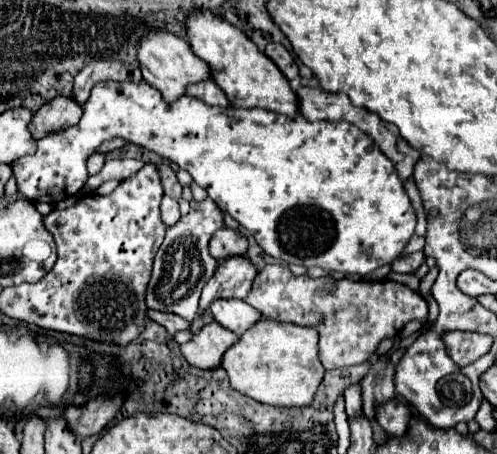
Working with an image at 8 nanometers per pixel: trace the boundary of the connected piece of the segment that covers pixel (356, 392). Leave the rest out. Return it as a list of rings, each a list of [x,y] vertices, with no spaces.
[[[354,385],[352,389],[348,389],[348,393],[344,395],[346,401],[346,413],[348,417],[354,417],[362,411],[362,397],[360,397],[360,385]]]

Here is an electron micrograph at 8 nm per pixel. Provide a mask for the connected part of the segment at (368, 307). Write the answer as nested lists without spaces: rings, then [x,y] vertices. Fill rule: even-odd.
[[[266,265],[252,285],[252,291],[244,299],[248,305],[258,309],[262,317],[268,319],[280,319],[296,325],[312,325],[320,333],[320,363],[326,371],[342,369],[350,365],[360,365],[368,361],[380,341],[394,339],[410,321],[420,321],[422,325],[428,323],[428,303],[422,295],[414,293],[408,285],[392,281],[392,279],[380,279],[380,281],[350,281],[350,279],[336,279],[336,277],[318,277],[312,279],[308,275],[294,275],[286,265]]]

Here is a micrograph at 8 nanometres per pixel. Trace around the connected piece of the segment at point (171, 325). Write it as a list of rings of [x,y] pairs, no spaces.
[[[148,309],[146,311],[146,317],[160,323],[168,333],[176,333],[180,329],[188,329],[188,321],[184,321],[182,317],[176,317],[172,313],[162,313],[162,311],[154,311],[154,309]]]

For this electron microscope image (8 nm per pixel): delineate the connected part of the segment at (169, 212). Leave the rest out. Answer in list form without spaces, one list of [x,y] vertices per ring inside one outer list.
[[[164,197],[162,199],[162,221],[172,227],[180,221],[180,209],[178,209],[178,201],[170,199],[170,197]]]

